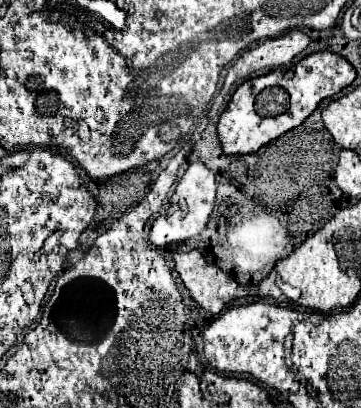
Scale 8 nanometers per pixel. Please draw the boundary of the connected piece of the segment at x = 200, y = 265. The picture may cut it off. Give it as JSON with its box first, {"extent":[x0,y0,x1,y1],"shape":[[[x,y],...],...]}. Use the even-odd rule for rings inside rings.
{"extent":[170,251,250,315],"shape":[[[170,251],[170,255],[190,297],[210,313],[218,315],[232,299],[250,295],[250,287],[240,285],[220,267],[208,265],[200,251]]]}

